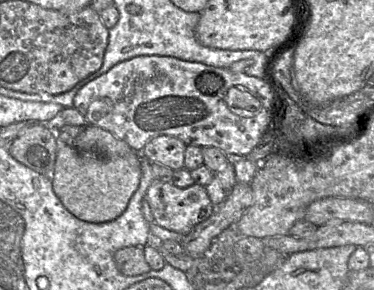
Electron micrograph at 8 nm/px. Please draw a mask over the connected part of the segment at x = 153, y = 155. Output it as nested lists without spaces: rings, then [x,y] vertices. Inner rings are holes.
[[[160,135],[148,141],[141,152],[151,163],[160,163],[176,171],[184,168],[186,147],[176,137]]]

